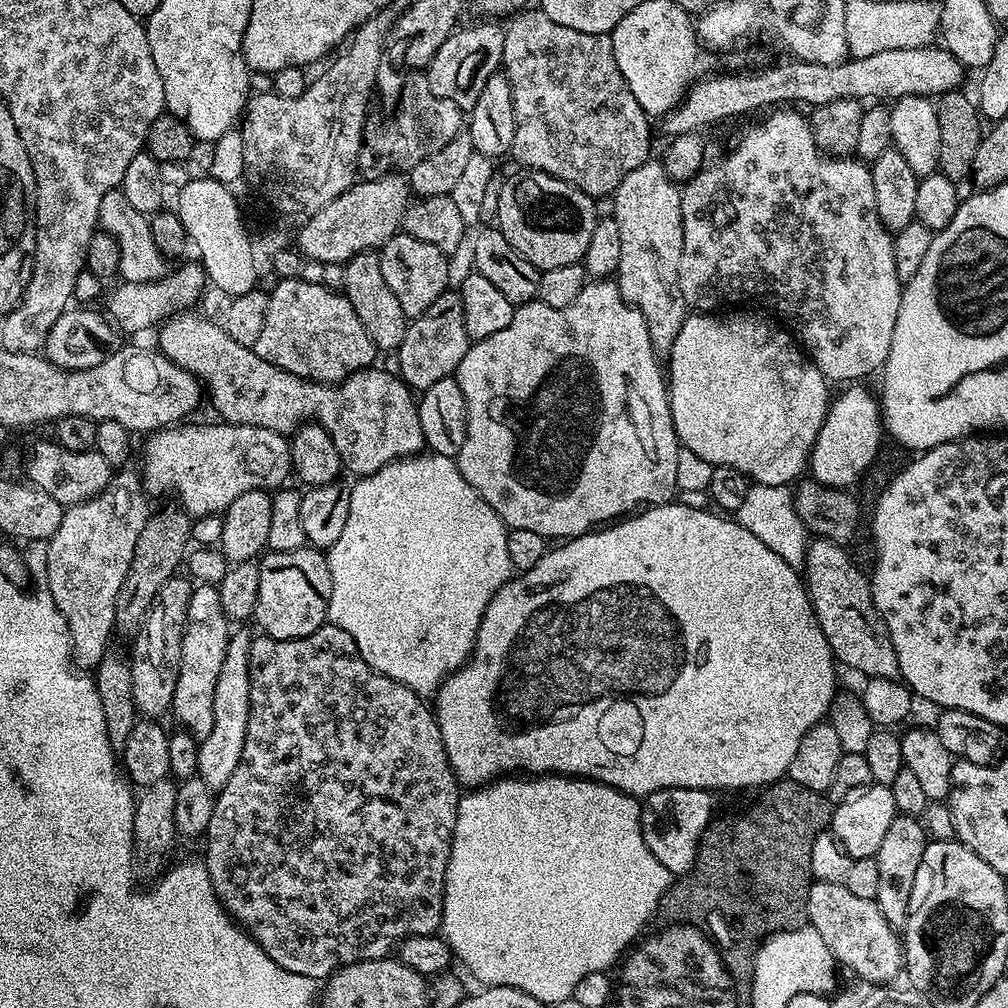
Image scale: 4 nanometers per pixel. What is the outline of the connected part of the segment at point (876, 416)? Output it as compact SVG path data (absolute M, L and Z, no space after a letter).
M848 386L840 397L833 399L828 405L828 413L824 419L822 430L818 434L816 444L812 447L810 457L810 476L828 488L851 489L859 485L864 472L875 462L882 451L880 439L884 436L884 428L880 425L880 408L876 400L864 386Z

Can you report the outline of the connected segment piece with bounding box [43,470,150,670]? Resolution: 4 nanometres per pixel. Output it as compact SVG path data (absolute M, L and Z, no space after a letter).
M136 470L128 471L117 471L113 475L112 483L94 498L81 504L67 505L63 509L61 525L45 547L48 549L44 552L43 583L54 598L54 606L62 610L62 618L66 618L70 626L72 663L80 670L94 670L110 651L111 644L108 643L114 637L118 594L122 590L122 582L126 582L130 562L134 562L134 546L138 542L138 534L142 534L150 515L150 496L142 487L141 473Z

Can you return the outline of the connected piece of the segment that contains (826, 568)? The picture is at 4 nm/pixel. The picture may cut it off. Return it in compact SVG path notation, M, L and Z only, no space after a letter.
M813 539L808 545L808 553L804 559L802 579L807 587L808 596L812 600L812 608L816 611L818 626L822 626L822 634L826 634L826 642L833 656L841 665L861 672L864 678L890 678L900 680L898 654L894 650L894 642L890 642L890 630L886 630L886 622L878 614L872 597L872 586L869 577L848 557L844 544L835 544L832 540Z

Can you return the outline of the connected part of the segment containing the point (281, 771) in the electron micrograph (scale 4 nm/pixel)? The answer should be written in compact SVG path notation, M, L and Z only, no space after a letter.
M326 622L318 630L314 630L314 634L310 634L306 638L275 640L260 634L253 639L250 652L250 726L246 734L246 746L242 750L238 770L234 770L230 782L226 782L226 786L219 789L214 814L210 818L210 826L206 833L208 845L204 848L202 859L208 868L210 882L214 886L214 894L220 900L220 905L251 936L258 946L262 946L262 950L266 950L266 954L270 954L270 958L274 958L274 962L278 962L278 966L282 966L282 970L290 970L290 974L302 974L320 982L338 971L339 968L344 967L345 964L353 964L363 960L385 959L391 953L388 951L391 948L393 951L406 938L431 936L440 932L440 923L444 913L444 879L446 878L448 859L452 849L452 835L456 825L462 788L461 785L456 783L456 775L452 773L452 768L448 765L448 755L442 742L442 730L438 726L433 709L429 705L427 708L424 705L424 700L425 697L421 693L410 690L407 684L394 682L389 676L374 671L362 658L362 654L358 654L358 646L354 642L354 638L350 638L350 634L346 634L346 630L342 630L337 624Z

